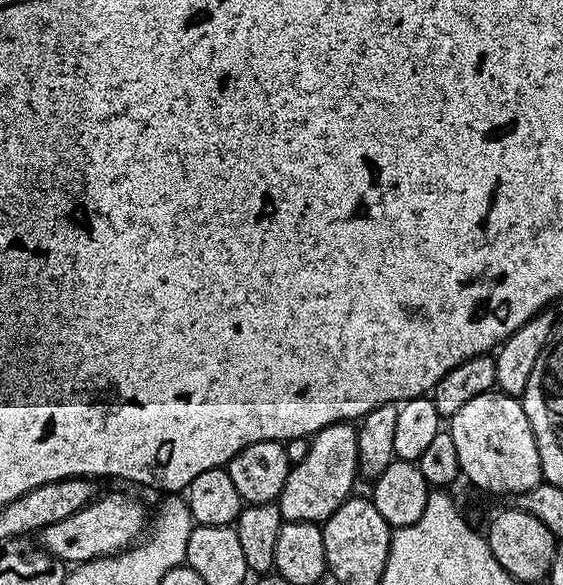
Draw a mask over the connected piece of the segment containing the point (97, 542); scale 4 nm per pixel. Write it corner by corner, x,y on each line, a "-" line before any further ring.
103,494
74,512
74,516
66,516
66,520
44,527
38,534
39,545
62,563
79,564
119,554
141,541
150,518
149,511
147,514
143,504
128,494

